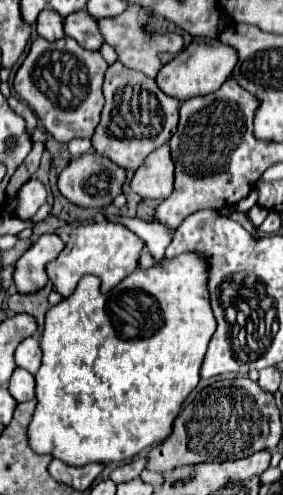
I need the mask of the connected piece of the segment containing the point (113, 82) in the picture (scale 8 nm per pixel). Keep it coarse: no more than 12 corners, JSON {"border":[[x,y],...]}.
{"border":[[116,60],[92,136],[126,170],[166,144],[178,108],[156,80]]}

